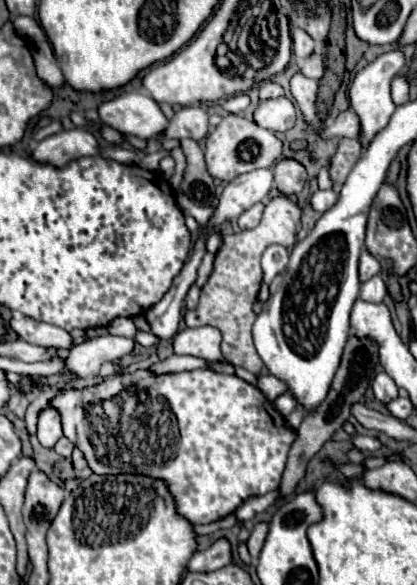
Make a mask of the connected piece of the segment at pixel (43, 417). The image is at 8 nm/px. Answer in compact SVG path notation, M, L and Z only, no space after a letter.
M46 409L38 417L38 441L42 447L54 447L56 441L62 437L62 425L58 413L54 409Z

